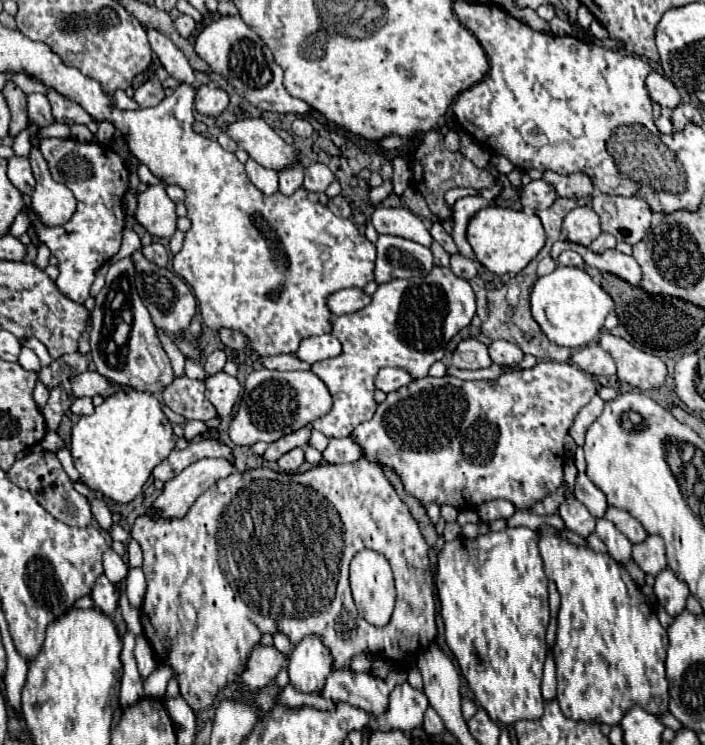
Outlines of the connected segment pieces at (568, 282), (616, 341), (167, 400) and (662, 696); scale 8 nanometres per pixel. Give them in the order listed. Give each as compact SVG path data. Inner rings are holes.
M558 266L552 274L540 276L530 292L532 318L538 322L546 338L556 346L580 348L592 342L604 326L610 310L614 310L612 298L596 284L586 270Z
M610 332L600 336L600 346L614 358L618 366L618 380L638 390L652 390L666 384L666 364L642 350L636 350L624 338L616 338Z
M188 376L174 378L168 386L162 390L162 402L182 414L188 420L210 420L216 418L214 406L206 400L204 396L204 382L202 380L192 380Z
M550 526L540 528L540 554L544 560L546 576L556 582L562 596L558 612L558 632L554 642L558 702L562 712L572 720L596 722L616 726L630 706L642 706L652 714L668 712L668 682L664 672L666 630L660 626L658 616L650 608L646 596L632 580L622 564L616 564L608 554L594 552L586 546L574 546L560 538Z

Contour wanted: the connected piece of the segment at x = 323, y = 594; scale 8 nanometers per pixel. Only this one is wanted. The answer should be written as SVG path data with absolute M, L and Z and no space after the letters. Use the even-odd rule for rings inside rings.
M364 456L352 464L322 464L302 474L274 472L270 468L232 472L228 478L210 486L192 504L184 518L166 520L156 516L154 510L148 510L136 518L130 534L144 550L142 570L148 580L148 592L140 616L142 626L146 628L144 634L160 662L170 664L178 674L176 678L180 682L182 698L192 706L192 710L210 708L216 694L238 680L248 662L250 650L258 646L266 632L274 634L280 630L292 644L298 644L306 634L318 636L322 644L328 646L332 668L336 670L348 668L352 658L364 652L370 656L382 654L382 658L390 658L396 670L408 672L418 654L422 654L422 650L426 650L426 646L436 638L436 608L428 544L406 504L386 480L382 468ZM326 500L332 510L326 508ZM364 548L390 558L390 568L394 572L396 606L390 622L382 628L368 624L356 612L350 594L348 566L354 554ZM180 606L192 606L192 650L186 646L186 634L182 632L182 624L188 624L188 616L180 612L184 610Z

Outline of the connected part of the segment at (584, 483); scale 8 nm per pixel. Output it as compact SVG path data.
M578 474L576 478L576 488L574 488L576 498L590 510L590 514L594 518L602 518L608 504L606 504L606 496L590 482L590 478L586 474Z

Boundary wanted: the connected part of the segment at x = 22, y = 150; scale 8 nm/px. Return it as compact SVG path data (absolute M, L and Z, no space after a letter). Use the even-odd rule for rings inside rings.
M28 127L14 138L12 148L16 156L29 157L32 146L30 143L30 133Z

